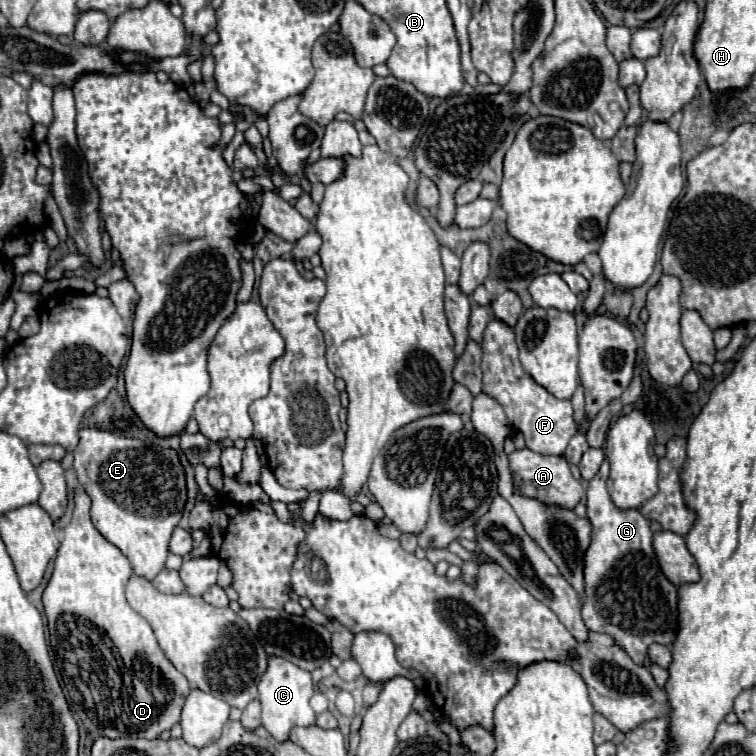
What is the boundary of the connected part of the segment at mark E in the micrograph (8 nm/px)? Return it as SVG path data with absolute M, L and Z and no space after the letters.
M97 428L79 430L79 444L73 450L77 480L91 498L93 526L115 544L139 576L151 580L161 572L169 556L169 538L181 520L187 500L185 472L177 452L153 452L141 440L123 438Z

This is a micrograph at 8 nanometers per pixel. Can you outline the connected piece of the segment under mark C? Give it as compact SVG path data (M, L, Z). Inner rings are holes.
M269 656L269 668L261 676L261 682L257 688L259 688L259 702L263 708L261 722L265 730L277 742L289 740L289 734L295 726L313 726L315 724L315 712L309 706L309 698L313 694L311 672L305 672L303 668L297 668L295 664L289 664L289 660Z

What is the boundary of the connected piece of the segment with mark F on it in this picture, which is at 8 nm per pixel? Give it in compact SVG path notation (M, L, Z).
M491 316L485 332L483 332L483 392L489 392L509 416L509 422L515 430L521 430L525 436L525 444L529 450L543 456L563 456L571 436L577 434L577 426L573 420L573 408L569 400L559 400L549 394L543 386L535 384L529 374L519 364L519 352L515 344L513 328L505 322Z

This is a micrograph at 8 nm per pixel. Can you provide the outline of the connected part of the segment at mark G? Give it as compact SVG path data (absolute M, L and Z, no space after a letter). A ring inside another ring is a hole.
M605 460L587 486L587 520L593 526L593 534L583 558L585 594L581 614L589 630L613 636L633 662L641 664L649 644L669 644L677 634L677 588L657 564L649 520L639 510L619 510L611 502L605 488L607 476L609 462Z

